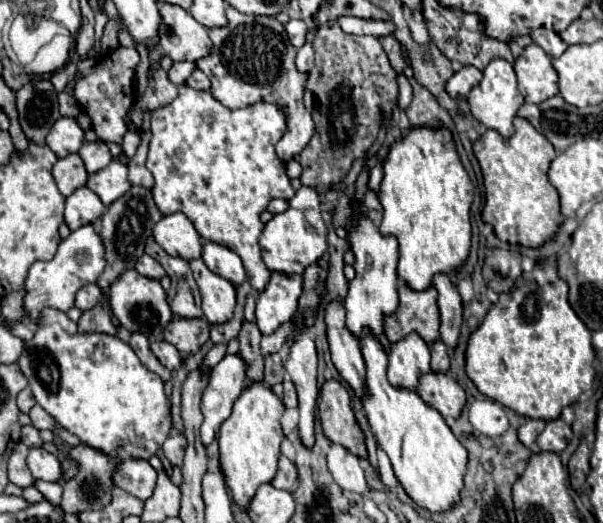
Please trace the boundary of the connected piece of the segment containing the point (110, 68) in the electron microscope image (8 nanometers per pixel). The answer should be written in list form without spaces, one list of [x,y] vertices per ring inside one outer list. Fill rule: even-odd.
[[[119,46],[115,52],[109,56],[101,58],[101,62],[93,68],[93,72],[75,84],[75,100],[83,108],[83,112],[91,118],[95,134],[103,142],[115,142],[121,144],[123,136],[127,132],[127,112],[135,104],[135,90],[133,90],[133,78],[135,78],[135,68],[139,64],[139,52],[135,48],[123,48]]]

